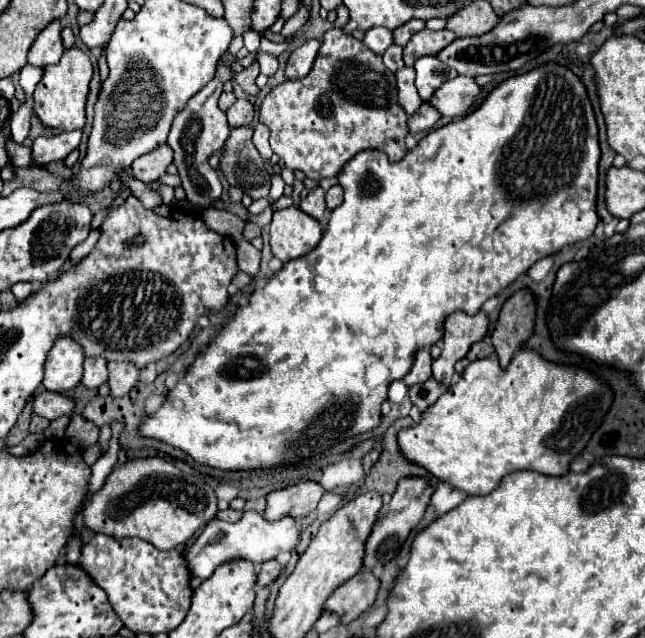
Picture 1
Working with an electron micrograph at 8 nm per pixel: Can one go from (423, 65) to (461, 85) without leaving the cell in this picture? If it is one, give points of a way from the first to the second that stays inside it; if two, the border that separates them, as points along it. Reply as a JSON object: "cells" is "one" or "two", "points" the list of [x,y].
{"cells":"two","points":[[426,101],[432,97],[432,94],[440,86],[442,86],[444,82],[454,79],[456,78],[456,76],[459,75]]}

